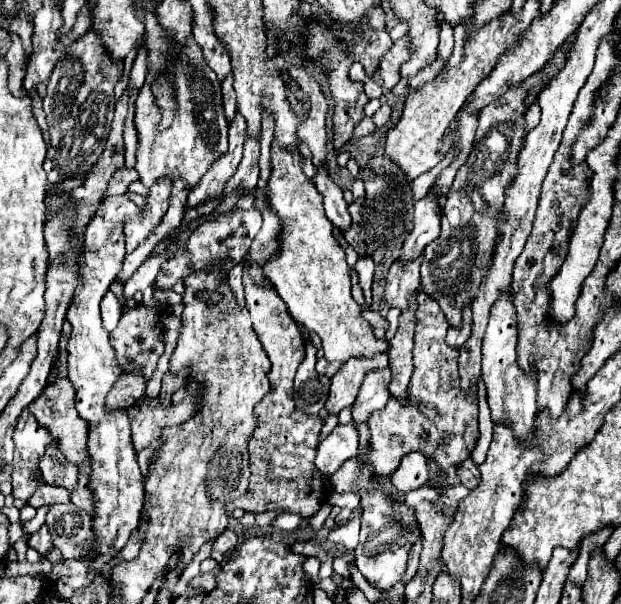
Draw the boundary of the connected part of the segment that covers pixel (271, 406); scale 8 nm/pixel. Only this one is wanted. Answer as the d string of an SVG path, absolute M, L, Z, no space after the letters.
M245 271L243 285L253 327L271 359L271 371L267 373L271 381L271 393L263 397L253 411L257 417L257 427L249 439L251 477L247 493L239 499L239 507L255 515L281 509L301 517L311 517L331 495L331 481L315 467L315 451L324 421L319 415L303 413L291 399L291 379L295 377L299 359L303 359L303 339L295 321L283 321L281 311L287 311L287 307L269 281L263 287L255 287L251 279L247 279Z

